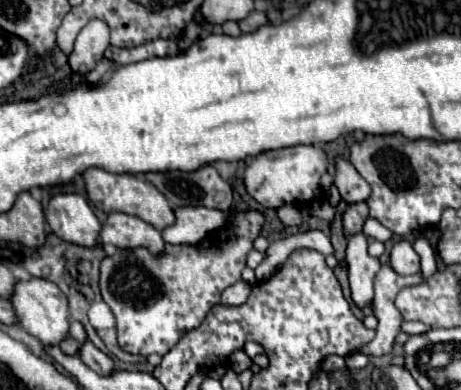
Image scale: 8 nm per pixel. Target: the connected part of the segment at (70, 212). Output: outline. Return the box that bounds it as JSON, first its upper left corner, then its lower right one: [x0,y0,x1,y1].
[46,194,100,246]

